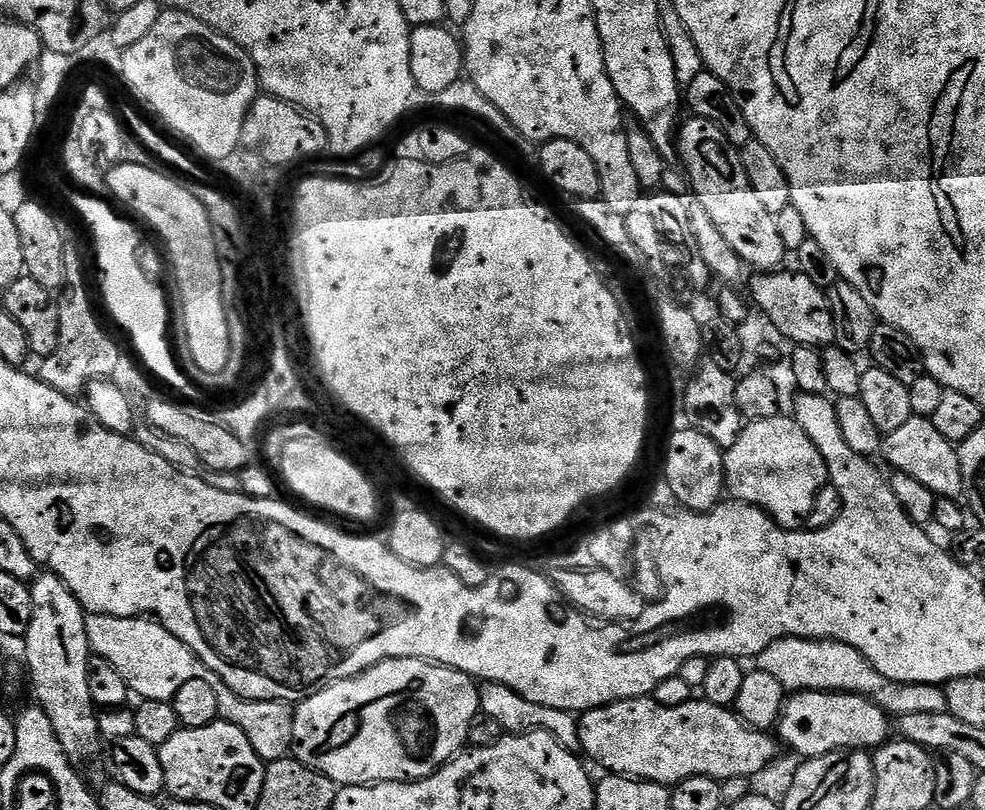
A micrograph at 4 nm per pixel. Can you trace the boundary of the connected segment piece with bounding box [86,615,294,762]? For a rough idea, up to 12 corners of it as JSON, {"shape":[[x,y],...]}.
{"shape":[[89,615],[89,649],[140,700],[208,679],[219,719],[265,762],[291,753],[293,705],[243,700],[155,619]]}

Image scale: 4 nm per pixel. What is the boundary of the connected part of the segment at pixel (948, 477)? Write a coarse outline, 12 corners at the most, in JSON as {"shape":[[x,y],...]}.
{"shape":[[927,416],[882,440],[892,470],[937,498],[961,495],[957,445]]}

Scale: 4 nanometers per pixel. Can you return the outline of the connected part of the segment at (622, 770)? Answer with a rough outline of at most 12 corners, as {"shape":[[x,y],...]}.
{"shape":[[651,696],[590,709],[585,757],[665,786],[756,776],[775,735]]}

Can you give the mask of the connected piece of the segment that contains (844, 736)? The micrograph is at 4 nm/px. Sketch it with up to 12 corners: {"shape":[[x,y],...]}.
{"shape":[[851,692],[787,697],[778,736],[800,758],[875,750],[889,713]]}

